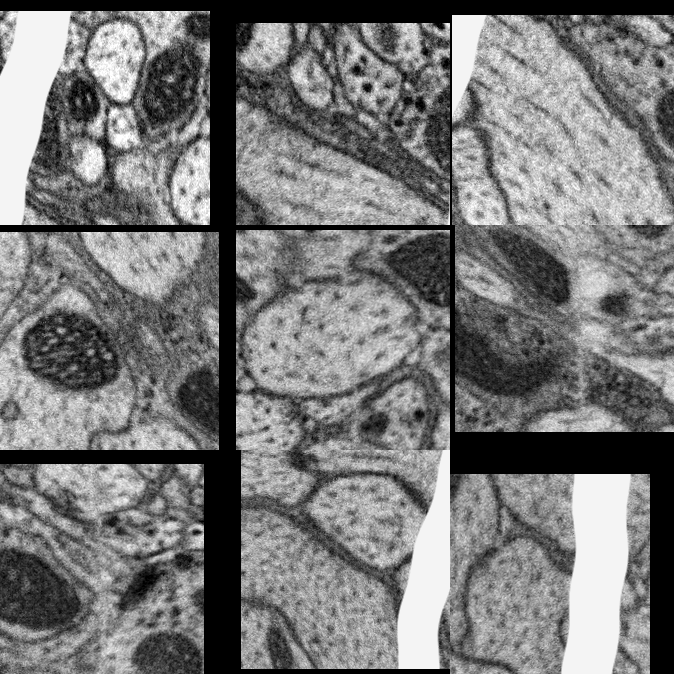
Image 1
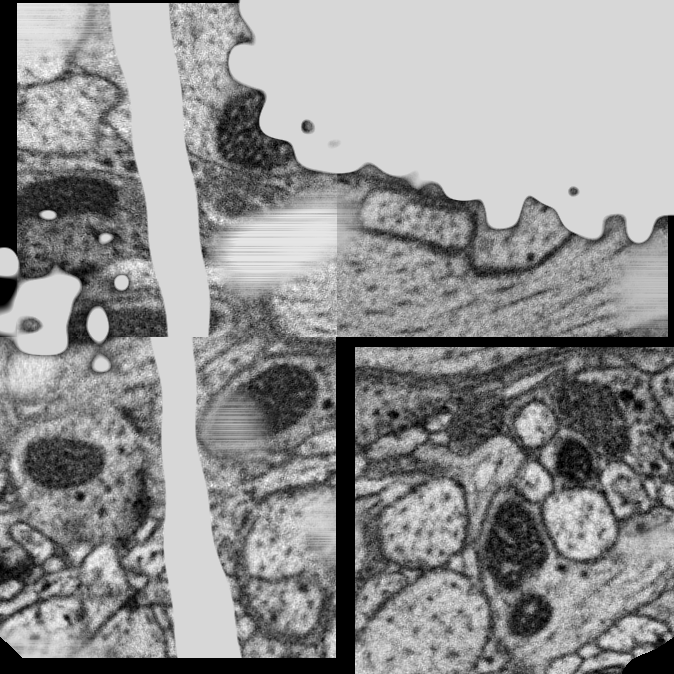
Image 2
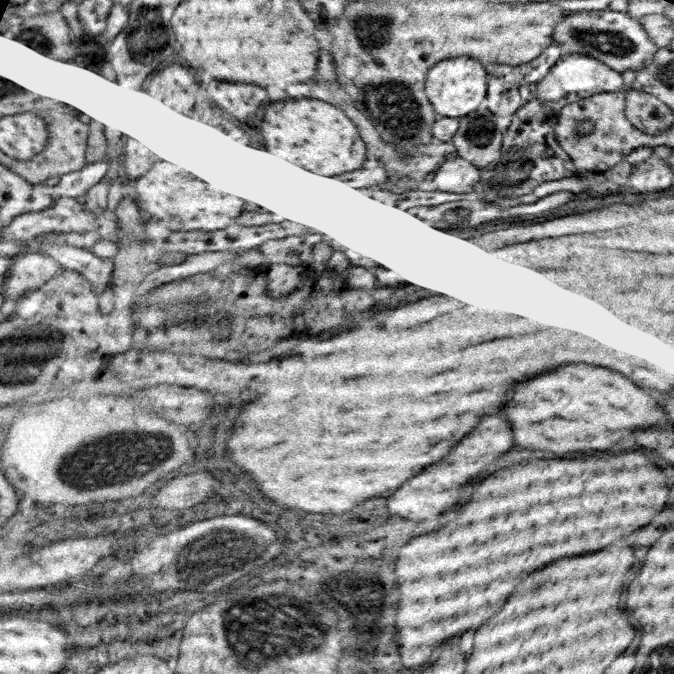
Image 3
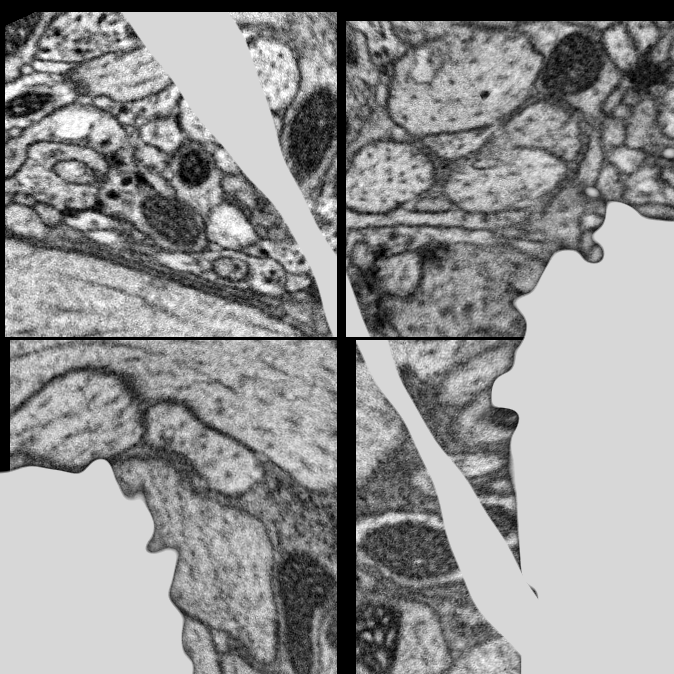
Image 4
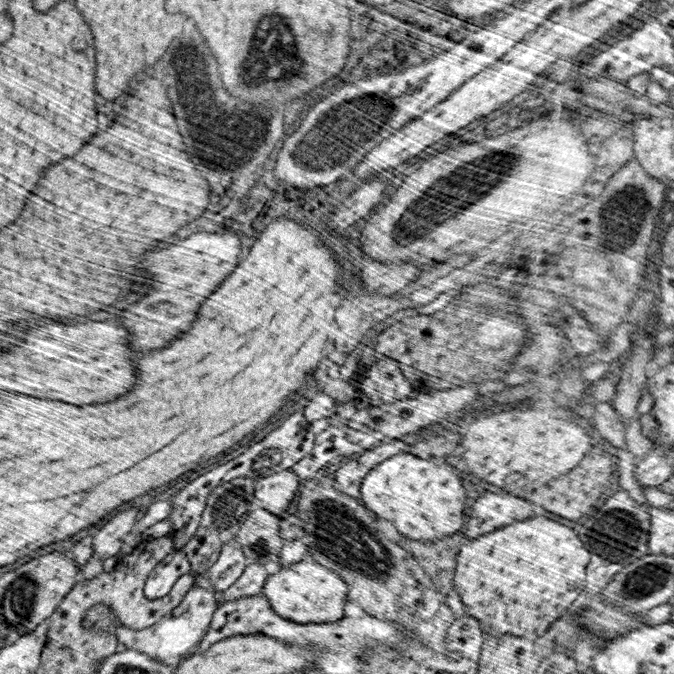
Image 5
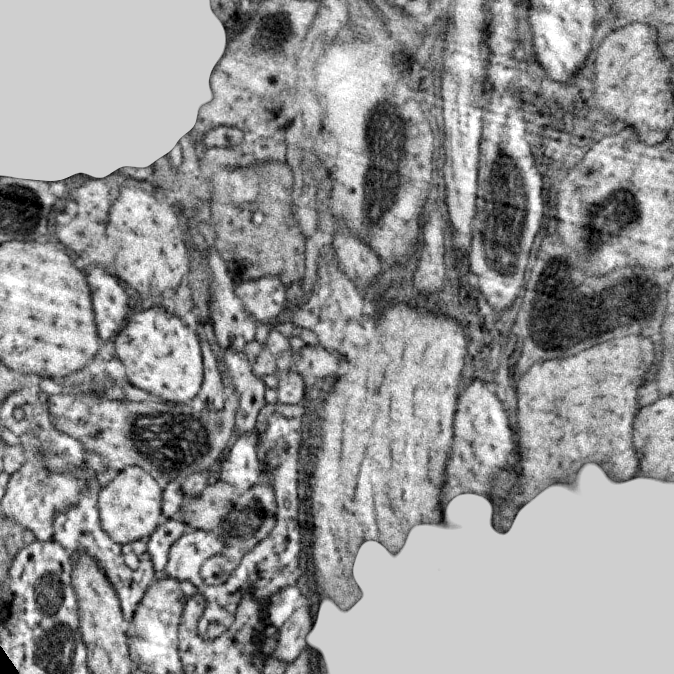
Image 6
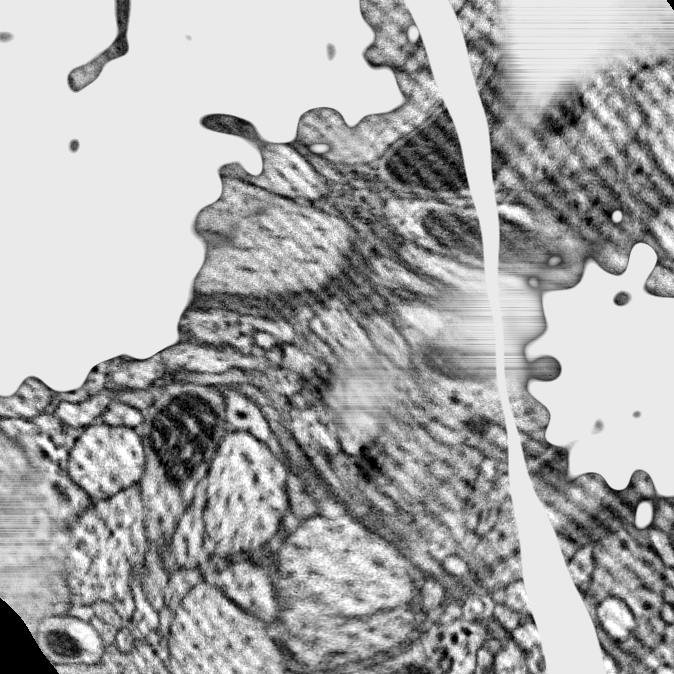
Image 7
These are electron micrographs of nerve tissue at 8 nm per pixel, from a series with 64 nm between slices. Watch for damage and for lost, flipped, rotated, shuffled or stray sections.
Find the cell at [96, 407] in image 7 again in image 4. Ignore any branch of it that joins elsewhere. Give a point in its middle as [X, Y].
[165, 132]

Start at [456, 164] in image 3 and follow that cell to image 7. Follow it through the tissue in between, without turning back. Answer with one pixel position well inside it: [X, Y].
[183, 356]

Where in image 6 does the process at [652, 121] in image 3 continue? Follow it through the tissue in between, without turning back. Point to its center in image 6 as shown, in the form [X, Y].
[152, 635]

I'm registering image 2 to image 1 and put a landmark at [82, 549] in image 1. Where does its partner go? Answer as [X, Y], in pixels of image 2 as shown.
[249, 475]

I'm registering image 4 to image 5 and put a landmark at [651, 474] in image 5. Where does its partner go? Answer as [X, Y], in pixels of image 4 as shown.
[619, 115]

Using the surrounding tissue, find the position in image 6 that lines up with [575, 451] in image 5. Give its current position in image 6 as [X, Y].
[120, 203]

